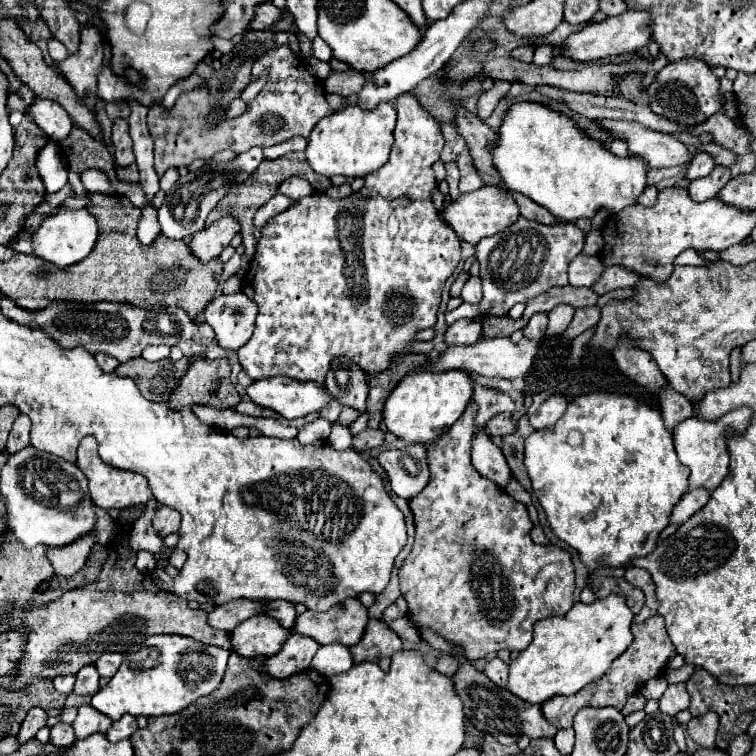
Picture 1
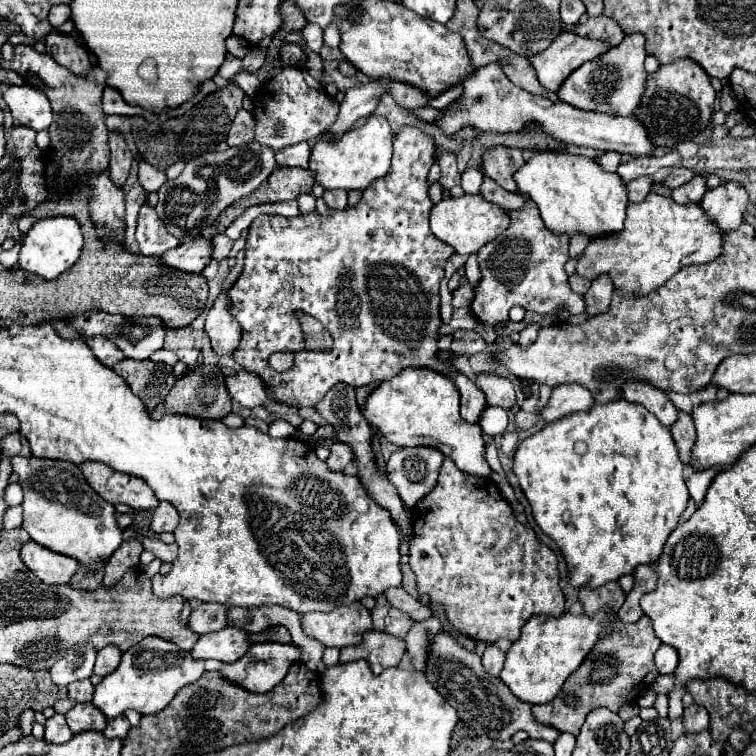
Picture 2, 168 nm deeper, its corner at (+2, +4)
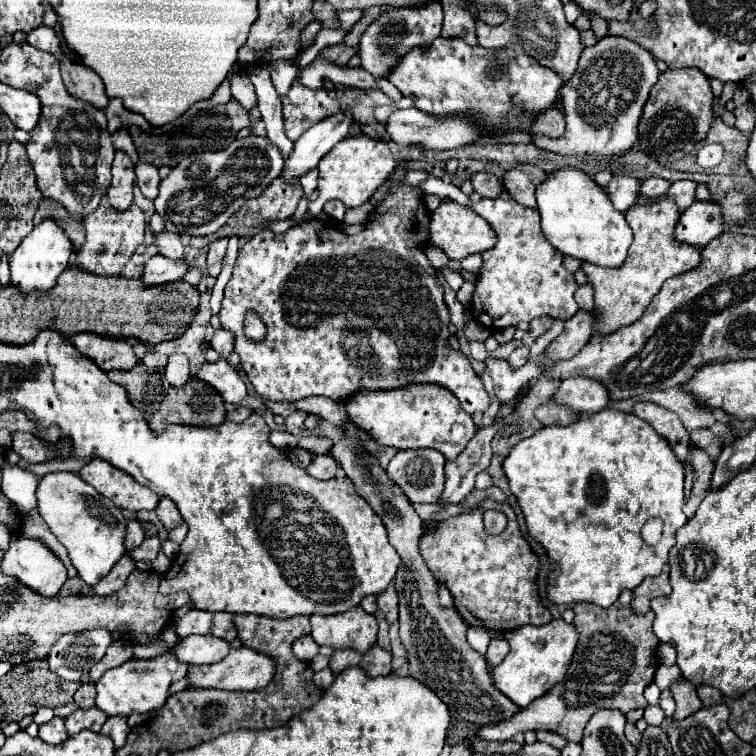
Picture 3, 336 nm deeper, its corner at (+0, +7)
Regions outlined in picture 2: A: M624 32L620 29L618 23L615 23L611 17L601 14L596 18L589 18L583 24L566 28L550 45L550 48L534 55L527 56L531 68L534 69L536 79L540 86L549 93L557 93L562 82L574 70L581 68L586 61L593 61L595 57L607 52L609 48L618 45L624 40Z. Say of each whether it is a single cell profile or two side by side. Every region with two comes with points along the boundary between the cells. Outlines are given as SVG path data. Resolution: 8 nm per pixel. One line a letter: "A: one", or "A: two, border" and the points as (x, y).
A: two, border (569, 28), (580, 36), (600, 40), (608, 48)

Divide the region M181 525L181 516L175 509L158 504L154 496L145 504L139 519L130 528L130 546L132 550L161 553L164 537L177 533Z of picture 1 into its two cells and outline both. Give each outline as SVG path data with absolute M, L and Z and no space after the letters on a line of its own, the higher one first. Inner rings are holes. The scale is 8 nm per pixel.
M152 496L152 499L145 504L140 518L131 526L129 543L135 552L144 550L153 554L161 553L161 549L165 545L164 539L156 533L152 524L158 506L158 501L155 501Z
M159 504L156 508L152 524L156 533L164 538L172 533L177 533L181 525L181 516L175 509Z

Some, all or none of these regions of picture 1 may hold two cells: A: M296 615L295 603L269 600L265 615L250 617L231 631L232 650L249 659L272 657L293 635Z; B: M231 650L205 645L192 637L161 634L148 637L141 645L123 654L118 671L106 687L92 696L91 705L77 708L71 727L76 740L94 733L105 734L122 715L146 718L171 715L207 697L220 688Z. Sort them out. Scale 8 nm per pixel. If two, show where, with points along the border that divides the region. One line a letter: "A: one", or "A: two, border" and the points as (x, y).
A: two, border (265, 614), (279, 620), (292, 628)
B: two, border (90, 705), (106, 715), (112, 722)

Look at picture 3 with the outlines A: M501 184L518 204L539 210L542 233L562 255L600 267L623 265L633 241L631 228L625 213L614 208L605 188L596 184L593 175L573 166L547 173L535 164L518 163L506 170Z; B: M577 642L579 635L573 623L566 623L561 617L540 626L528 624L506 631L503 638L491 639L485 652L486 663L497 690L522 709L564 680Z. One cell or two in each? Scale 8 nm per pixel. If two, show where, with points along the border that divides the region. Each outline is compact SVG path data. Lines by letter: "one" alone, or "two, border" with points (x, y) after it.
A: two, border (547, 173), (535, 187), (534, 196), (537, 207)
B: two, border (503, 638), (507, 642), (508, 651), (502, 661), (491, 669)

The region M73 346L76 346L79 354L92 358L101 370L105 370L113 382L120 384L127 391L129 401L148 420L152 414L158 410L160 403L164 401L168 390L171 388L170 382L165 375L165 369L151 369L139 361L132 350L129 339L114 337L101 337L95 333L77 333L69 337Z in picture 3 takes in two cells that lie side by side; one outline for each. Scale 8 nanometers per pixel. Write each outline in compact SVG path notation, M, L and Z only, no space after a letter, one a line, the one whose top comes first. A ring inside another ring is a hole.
M77 333L69 337L79 354L92 358L106 373L117 370L131 370L139 363L129 339L101 337L95 333Z
M139 361L131 370L114 369L108 372L113 382L120 384L127 391L129 401L148 420L164 401L170 382L165 369L151 369Z

